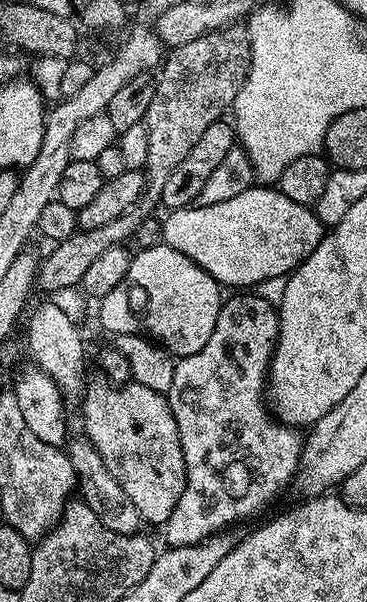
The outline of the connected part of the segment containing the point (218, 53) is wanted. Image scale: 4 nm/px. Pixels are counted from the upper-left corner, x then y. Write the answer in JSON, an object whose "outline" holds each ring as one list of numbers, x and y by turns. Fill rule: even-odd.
{"outline":[[230,25,218,31,207,33,203,37,195,37,195,41,187,41,187,45,172,48,164,56,159,67,159,78,156,80,151,97,151,105,143,120,147,129,147,161,144,165,145,194,141,202,131,208,123,217,115,217,100,229,83,231,77,229,73,235,61,242,54,242,49,248,49,256,40,260,35,280,38,288,45,291,65,291,68,287,77,287,83,281,83,273,87,273,90,265,106,251,128,244,137,234,137,226,149,211,161,202,163,185,167,177,171,177,171,169,195,149,195,141,203,137,207,125,218,122,221,115,230,110,243,85,249,76,249,35,244,26]]}

